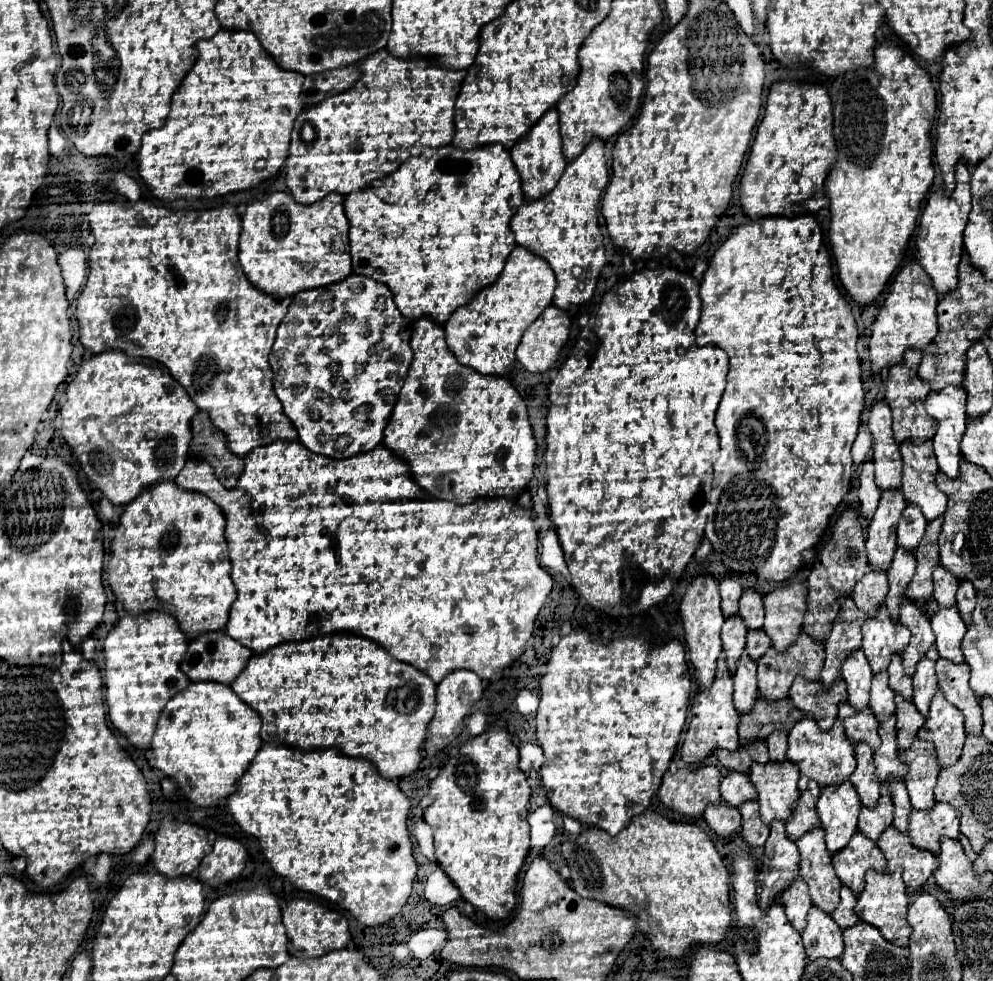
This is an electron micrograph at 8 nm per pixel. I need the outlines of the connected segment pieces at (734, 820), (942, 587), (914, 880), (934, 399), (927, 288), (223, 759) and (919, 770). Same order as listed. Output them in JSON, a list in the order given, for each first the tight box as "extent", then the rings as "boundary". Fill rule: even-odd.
[{"extent":[704,802,740,838],"boundary":[[[718,802],[718,804],[708,804],[704,818],[708,822],[708,826],[722,838],[732,836],[734,832],[740,830],[740,812],[738,806],[730,806],[726,802]]]},{"extent":[932,564,958,606],"boundary":[[[938,564],[934,568],[934,574],[932,574],[932,580],[934,580],[934,598],[940,606],[950,606],[956,602],[956,588],[958,588],[958,578],[946,570],[942,564]]]},{"extent":[878,826,936,892],"boundary":[[[888,826],[878,838],[878,846],[888,860],[888,870],[902,868],[902,878],[910,892],[924,886],[936,868],[936,854],[916,848],[908,832],[900,832],[894,826]]]},{"extent":[924,386,966,478],"boundary":[[[946,386],[938,392],[930,392],[924,400],[926,412],[936,420],[934,454],[938,468],[954,478],[958,476],[960,462],[960,438],[966,428],[966,394],[962,386]]]},{"extent":[868,260,938,372],"boundary":[[[918,260],[908,262],[894,274],[884,304],[880,306],[880,312],[872,322],[872,336],[868,344],[872,372],[880,372],[884,366],[894,366],[902,362],[902,356],[908,348],[924,350],[926,344],[932,342],[932,338],[938,334],[936,304],[938,292],[934,290],[930,276],[926,274]]]},{"extent":[152,682,260,806],"boundary":[[[190,682],[168,700],[152,738],[154,766],[178,780],[182,794],[196,806],[218,806],[232,794],[236,780],[260,750],[260,714],[220,682]]]},{"extent":[900,740,940,810],"boundary":[[[914,740],[906,750],[900,750],[900,760],[908,764],[906,788],[910,792],[912,808],[928,810],[936,804],[934,786],[940,772],[936,748],[926,740]]]}]

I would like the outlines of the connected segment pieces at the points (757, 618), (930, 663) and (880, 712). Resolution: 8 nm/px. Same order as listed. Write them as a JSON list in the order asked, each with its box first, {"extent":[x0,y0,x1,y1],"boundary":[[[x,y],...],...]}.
[{"extent":[740,588,764,628],"boundary":[[[746,588],[740,598],[740,616],[744,618],[748,628],[762,628],[764,622],[764,606],[762,606],[762,594],[758,594],[752,588]]]},{"extent":[912,656,938,716],"boundary":[[[924,656],[918,662],[918,668],[916,668],[916,674],[912,676],[912,680],[914,680],[914,696],[912,696],[912,700],[914,700],[916,708],[926,716],[930,700],[932,700],[934,692],[938,690],[934,660],[930,660],[930,658]]]},{"extent":[870,670,894,720],"boundary":[[[882,670],[874,674],[872,678],[872,690],[870,690],[870,708],[874,710],[878,720],[884,720],[884,716],[894,714],[894,692],[888,686],[888,672]]]}]

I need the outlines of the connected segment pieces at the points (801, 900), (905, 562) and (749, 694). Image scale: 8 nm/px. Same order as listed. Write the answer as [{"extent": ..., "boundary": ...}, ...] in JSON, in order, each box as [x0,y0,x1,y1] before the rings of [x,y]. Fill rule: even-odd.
[{"extent":[780,878,812,932],"boundary":[[[796,878],[780,896],[784,908],[786,908],[786,916],[790,920],[790,924],[802,932],[806,926],[806,912],[810,910],[812,902],[810,902],[810,894],[808,894],[808,886],[802,882],[802,878]]]},{"extent":[886,546,916,620],"boundary":[[[898,546],[898,550],[894,552],[894,560],[888,568],[888,596],[886,596],[886,606],[890,610],[892,620],[898,620],[898,608],[900,608],[900,598],[906,592],[908,582],[912,580],[912,574],[916,570],[916,558],[914,552]]]},{"extent":[734,652,758,712],"boundary":[[[744,652],[738,660],[738,668],[734,672],[734,706],[738,712],[750,710],[752,702],[758,694],[758,680],[756,680],[756,662]]]}]

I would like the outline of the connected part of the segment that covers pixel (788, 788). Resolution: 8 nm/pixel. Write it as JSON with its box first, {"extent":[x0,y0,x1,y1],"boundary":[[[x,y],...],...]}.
{"extent":[750,760,798,824],"boundary":[[[790,760],[782,762],[754,762],[750,778],[758,792],[760,814],[766,824],[772,820],[788,820],[788,814],[796,806],[798,790],[798,768]]]}

